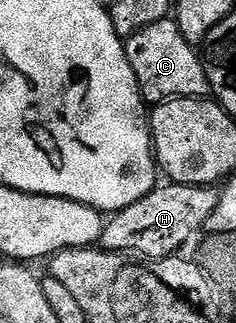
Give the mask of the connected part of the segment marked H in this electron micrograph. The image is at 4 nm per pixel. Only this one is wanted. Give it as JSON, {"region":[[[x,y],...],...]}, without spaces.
{"region":[[[167,182],[164,185],[164,188],[163,185],[156,186],[145,198],[133,202],[133,206],[125,206],[104,223],[101,237],[102,251],[126,252],[149,260],[166,260],[174,257],[178,253],[175,251],[185,247],[199,231],[202,233],[206,229],[207,219],[219,205],[220,189],[215,186],[176,184],[174,182]]]}

